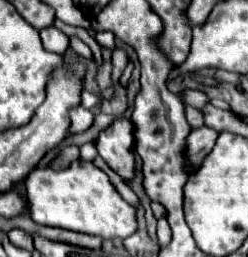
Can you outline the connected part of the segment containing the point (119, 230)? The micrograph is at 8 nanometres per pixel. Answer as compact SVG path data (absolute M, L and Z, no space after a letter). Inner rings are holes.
M73 160L67 168L55 170L51 166L35 168L25 180L29 216L41 226L57 226L101 238L127 238L137 230L137 212L111 186L105 172L93 162Z

